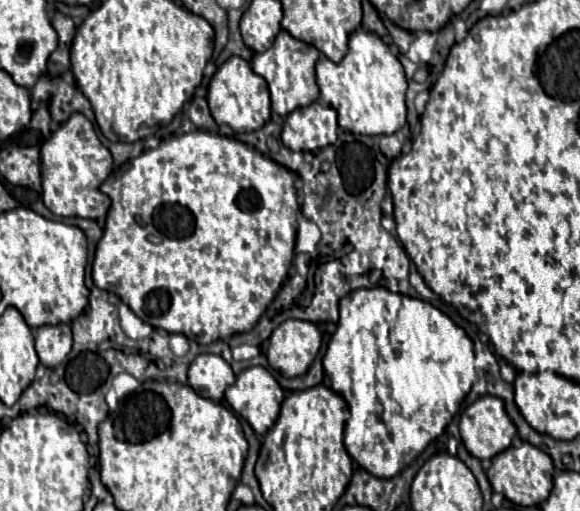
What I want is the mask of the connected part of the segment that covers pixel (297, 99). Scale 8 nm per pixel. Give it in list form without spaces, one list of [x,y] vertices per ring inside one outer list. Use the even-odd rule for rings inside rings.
[[[281,31],[275,37],[275,43],[271,49],[253,55],[253,61],[251,61],[253,71],[267,81],[269,93],[271,93],[271,107],[275,113],[285,117],[291,111],[299,109],[301,105],[307,107],[319,97],[319,87],[315,83],[317,59],[319,59],[319,51],[313,45],[291,37],[287,31]]]

